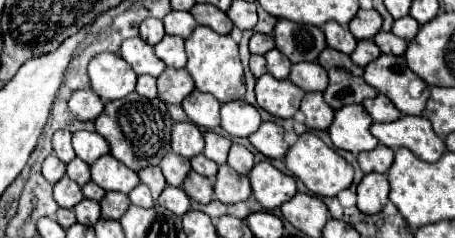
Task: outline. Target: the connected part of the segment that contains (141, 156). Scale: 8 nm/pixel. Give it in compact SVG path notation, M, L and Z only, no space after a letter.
M137 92L121 100L113 100L105 106L101 116L95 120L95 130L109 142L111 154L131 170L141 170L145 166L155 166L171 150L171 120L167 108L159 98L147 100Z

